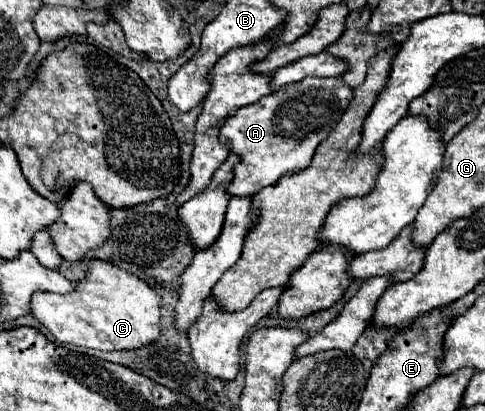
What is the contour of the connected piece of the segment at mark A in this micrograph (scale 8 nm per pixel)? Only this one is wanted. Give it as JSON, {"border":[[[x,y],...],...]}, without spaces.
{"border":[[[306,77],[304,81],[284,85],[268,97],[238,109],[220,129],[220,141],[228,143],[232,153],[242,157],[242,163],[234,167],[234,181],[228,193],[232,197],[254,195],[274,185],[280,177],[306,169],[320,141],[324,141],[340,121],[352,95],[354,91],[342,77]]]}

